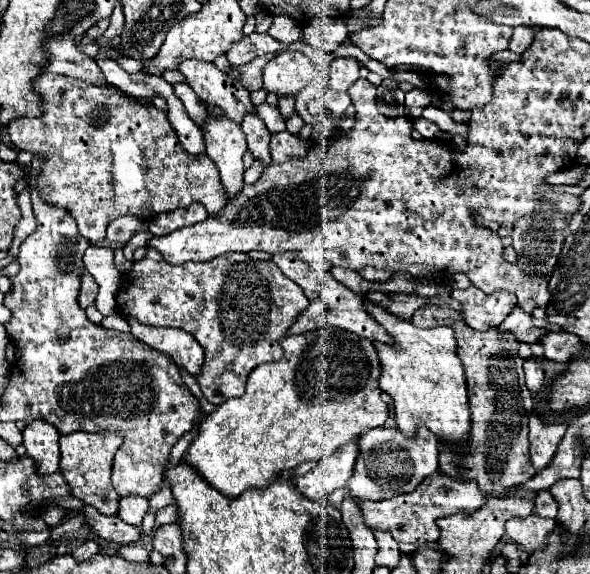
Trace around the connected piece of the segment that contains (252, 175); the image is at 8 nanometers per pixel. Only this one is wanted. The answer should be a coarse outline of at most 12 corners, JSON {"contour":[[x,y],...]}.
{"contour":[[254,158],[252,166],[246,170],[246,184],[252,184],[260,178],[264,164]]}

